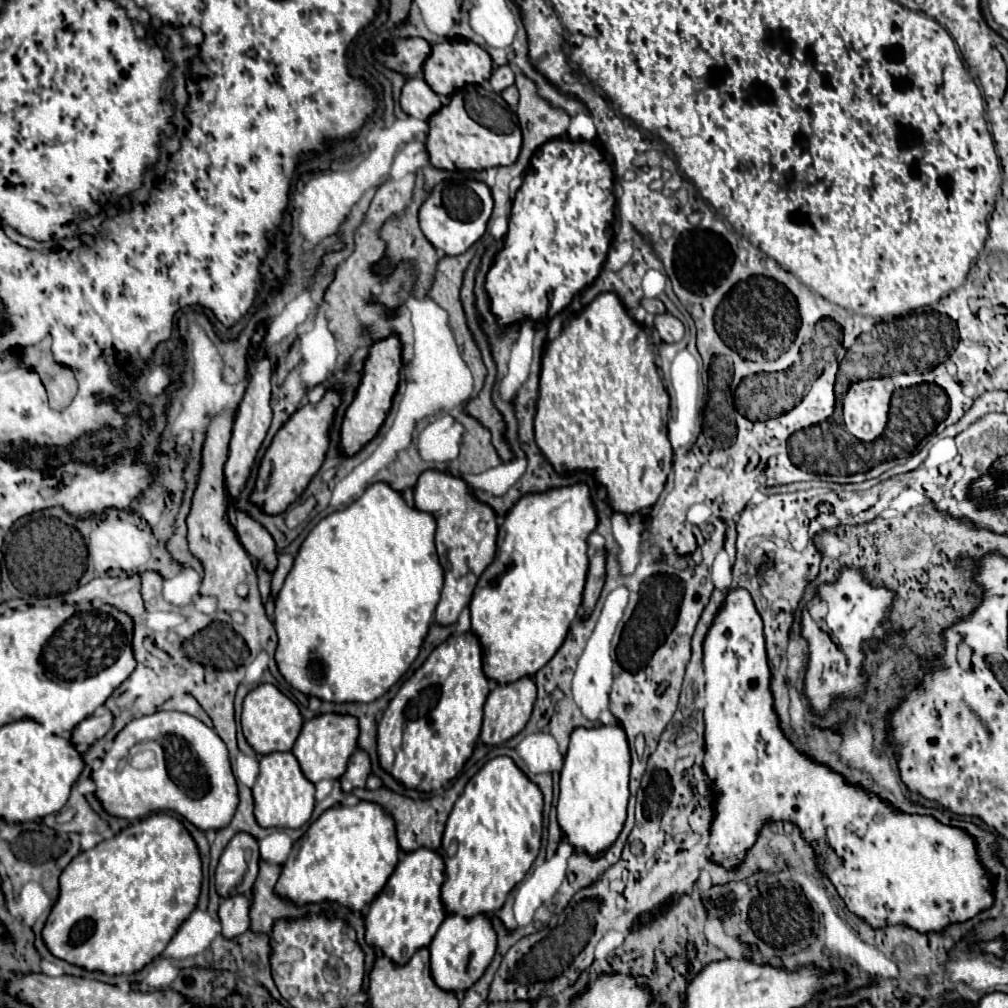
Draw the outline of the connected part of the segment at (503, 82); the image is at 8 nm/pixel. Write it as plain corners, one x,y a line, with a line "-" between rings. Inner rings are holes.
499,66
497,70
493,70
491,78
489,78
489,84
493,86
495,92
503,92
505,88
513,86
513,80
515,80
515,74
511,70
511,66

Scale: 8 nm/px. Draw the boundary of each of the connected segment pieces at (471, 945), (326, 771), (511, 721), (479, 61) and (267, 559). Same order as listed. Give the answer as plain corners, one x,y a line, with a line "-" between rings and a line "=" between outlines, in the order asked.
449,914
443,924
439,926
433,942
429,944
429,954
431,954
431,978
435,984
445,990
445,992
465,992
471,988
485,972
489,962
493,960
497,948
497,938
491,922
479,914
469,920
=
323,714
323,716
317,716
317,718
303,724
301,734
295,740
295,746
291,752
299,760
301,772
305,774
305,778
309,782
317,784
319,780
325,780
325,778
337,780
345,772
345,766
347,766
351,752
357,748
357,734
359,734
357,718
=
525,676
513,684
507,684
507,686
491,684
491,692
487,696
485,710
483,710
483,728
481,728
481,736
479,736
481,742
487,746
499,746
499,744
507,742
509,738
513,738
515,734
519,734
531,716
535,698
537,698
537,686
533,686
533,678
529,678
529,676
=
445,40
439,44
431,46
429,56
425,58
423,64
423,76
425,82
429,84
429,88
441,96
451,96
453,90
465,86
465,84
481,84
483,80
487,80
491,74
491,58
489,54
469,42
469,40
=
239,510
235,512
235,532
247,554
263,562
265,570
273,574
277,568
277,548
271,534
259,522

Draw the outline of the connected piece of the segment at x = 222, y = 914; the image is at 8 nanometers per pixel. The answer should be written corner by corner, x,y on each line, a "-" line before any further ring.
241,894
221,900
217,914
219,914
223,938
227,940
237,938
239,934
249,930
249,896

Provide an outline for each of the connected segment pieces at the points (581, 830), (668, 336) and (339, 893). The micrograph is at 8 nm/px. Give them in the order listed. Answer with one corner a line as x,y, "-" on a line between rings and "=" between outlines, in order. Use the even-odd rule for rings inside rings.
601,726
601,728
577,728
573,732
569,750
565,754
565,764
561,770
561,794
557,802
557,822
573,846
575,852
587,854
591,858
603,856
619,838
625,824
625,810
629,800
629,744
625,742
625,732
621,726
=
657,314
653,320
653,328
661,336
663,342
679,342
683,338
683,324
671,314
=
359,802
353,808
335,806
321,814
309,830
293,844
275,884
275,894
295,906
337,902
361,912
383,890
399,856
393,834
393,818
373,802

